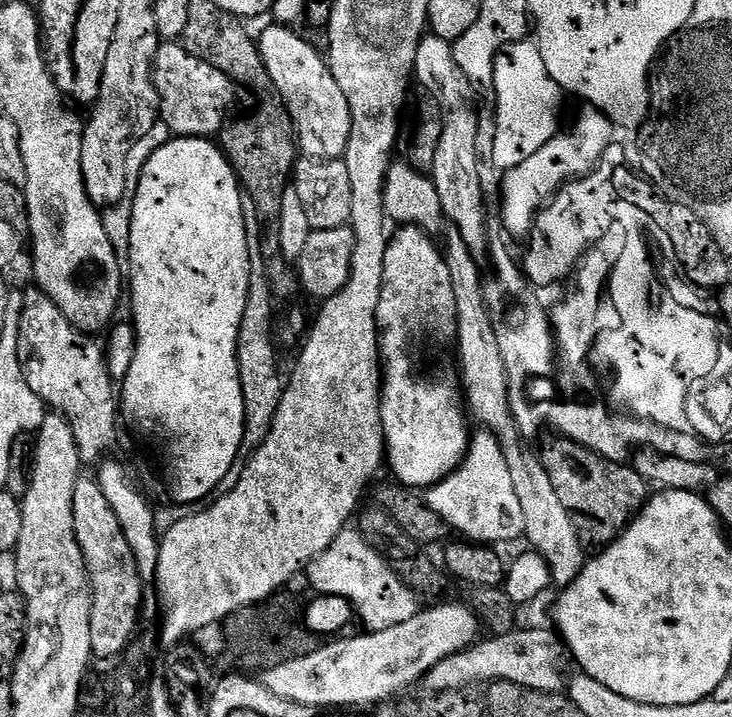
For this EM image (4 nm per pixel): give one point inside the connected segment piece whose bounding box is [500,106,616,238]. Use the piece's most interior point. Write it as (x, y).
(525, 189)

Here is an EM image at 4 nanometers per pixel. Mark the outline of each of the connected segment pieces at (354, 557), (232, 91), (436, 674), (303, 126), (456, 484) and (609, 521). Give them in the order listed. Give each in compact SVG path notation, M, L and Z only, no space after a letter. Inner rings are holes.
M345 530L330 542L330 546L322 554L308 565L306 571L312 583L312 592L322 596L337 596L346 598L351 602L355 615L361 620L367 631L377 632L378 630L390 630L390 626L402 626L409 618L414 618L418 611L417 593L412 591L403 576L360 535L356 530Z
M176 42L161 43L153 64L152 80L159 96L159 117L175 137L215 137L223 131L227 114L240 94L231 78L202 59L194 58Z
M551 627L522 628L501 636L493 635L492 640L481 639L466 651L438 662L438 666L434 666L424 676L423 687L428 687L432 694L459 692L468 690L471 684L487 686L495 681L505 680L518 686L526 686L530 690L563 693L566 688L564 671L570 665L563 639ZM496 648L500 648L500 652Z
M270 24L270 27L261 36L258 36L260 56L263 58L270 78L283 98L294 122L298 135L299 151L305 156L316 159L341 159L348 149L348 142L352 133L353 118L350 114L349 102L342 90L339 89L338 82L334 81L334 76L321 51L319 54L310 43L292 31L294 30L291 27L285 25Z
M487 430L471 437L468 453L460 467L445 480L427 489L426 499L430 510L441 516L448 523L449 529L461 532L461 537L472 542L483 542L488 546L500 546L503 540L520 540L524 535L524 522L522 520L522 505L518 502L518 494L514 492L514 478L510 478L510 466L506 464L506 454L495 436Z
M554 438L542 451L544 468L550 474L550 482L554 482L554 490L567 512L572 513L574 526L580 529L580 538L592 550L603 550L632 523L637 512L650 499L650 485L636 472L635 467L615 460L606 460L596 452L592 452L586 445L567 438Z

